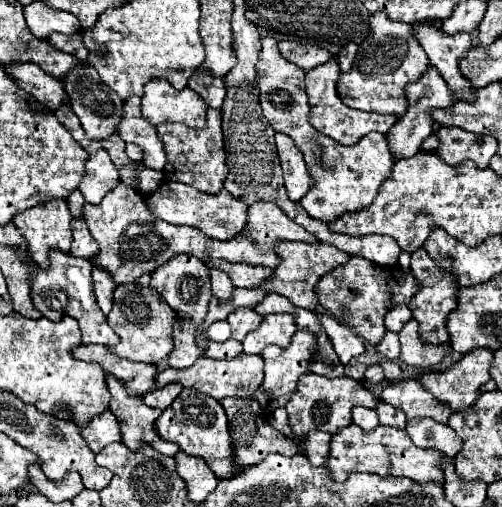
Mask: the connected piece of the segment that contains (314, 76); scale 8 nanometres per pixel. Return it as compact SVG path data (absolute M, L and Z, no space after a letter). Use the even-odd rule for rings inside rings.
M330 58L328 62L324 62L322 66L316 66L314 70L306 72L306 94L310 98L310 124L314 128L318 128L318 132L330 136L332 140L344 144L344 146L352 146L356 144L362 136L366 136L368 132L376 130L380 134L386 134L390 130L390 126L396 122L394 114L378 114L378 112L362 112L362 110L354 110L348 108L342 98L338 96L336 90L336 82L340 78L340 64L336 58Z

